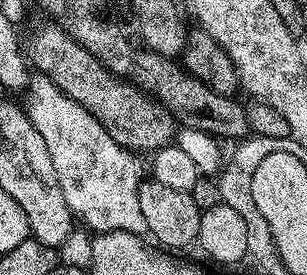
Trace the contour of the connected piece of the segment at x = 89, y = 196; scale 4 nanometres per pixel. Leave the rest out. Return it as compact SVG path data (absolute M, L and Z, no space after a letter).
M46 79L32 80L25 90L27 118L37 127L45 147L49 147L49 159L53 159L53 171L57 171L57 183L65 191L65 203L69 203L72 214L79 217L100 233L147 233L145 215L141 215L139 198L139 165L130 149L122 149L69 95L65 95L52 81Z

